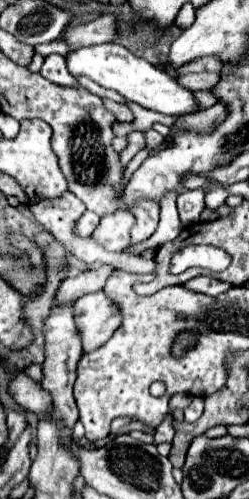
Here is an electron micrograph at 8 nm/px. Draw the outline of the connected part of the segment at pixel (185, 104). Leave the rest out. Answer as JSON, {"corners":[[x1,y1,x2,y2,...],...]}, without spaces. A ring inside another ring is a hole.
{"corners":[[101,43,101,45,77,49,67,55,67,67,73,77,87,75,101,87,113,89,113,91,121,93,125,99,139,103,145,109,163,113,163,115,181,117,181,115,197,113,201,109,199,101,195,99,195,93,191,89,179,85,179,81,175,77,167,75,165,71,159,71,149,61,135,57,131,51,127,51,123,45,117,45,117,43]]}

